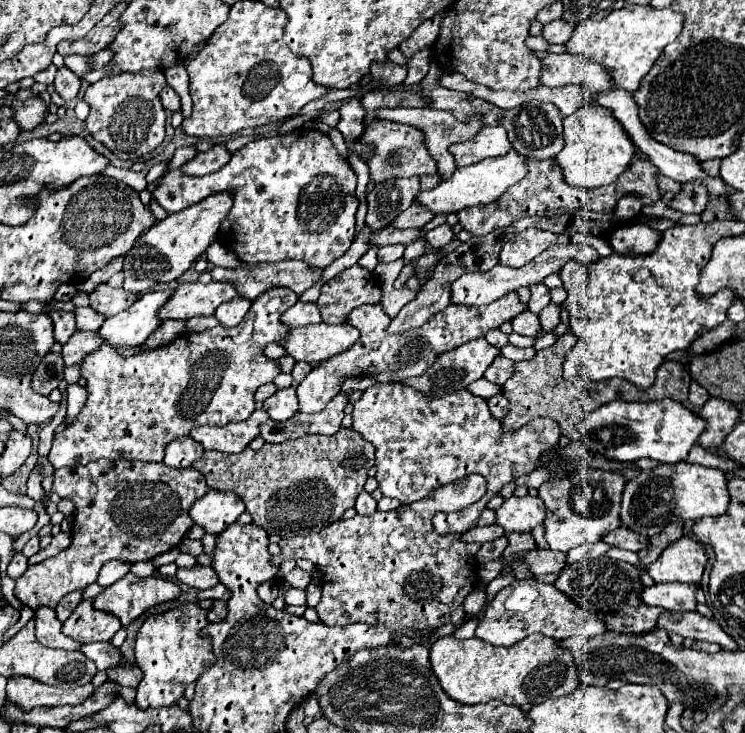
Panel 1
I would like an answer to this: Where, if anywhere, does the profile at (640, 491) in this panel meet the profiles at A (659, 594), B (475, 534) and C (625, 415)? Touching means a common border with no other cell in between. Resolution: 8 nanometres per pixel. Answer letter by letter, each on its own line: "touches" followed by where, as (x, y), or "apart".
A: apart
B: apart
C: touches (672, 464)

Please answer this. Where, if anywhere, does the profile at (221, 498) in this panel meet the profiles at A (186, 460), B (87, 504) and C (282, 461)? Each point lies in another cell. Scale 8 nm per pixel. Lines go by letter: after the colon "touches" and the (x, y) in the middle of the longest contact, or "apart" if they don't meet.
A: apart
B: touches (193, 503)
C: touches (231, 491)

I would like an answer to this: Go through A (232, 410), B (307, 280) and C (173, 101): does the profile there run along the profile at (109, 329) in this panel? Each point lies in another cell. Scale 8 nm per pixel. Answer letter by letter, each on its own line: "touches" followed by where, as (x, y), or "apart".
A: touches (110, 345)
B: apart
C: apart

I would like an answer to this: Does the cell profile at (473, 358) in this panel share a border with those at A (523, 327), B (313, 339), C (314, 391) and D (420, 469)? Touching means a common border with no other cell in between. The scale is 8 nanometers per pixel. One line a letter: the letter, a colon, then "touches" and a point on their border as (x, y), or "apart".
A: apart
B: apart
C: touches (440, 355)
D: touches (432, 396)

